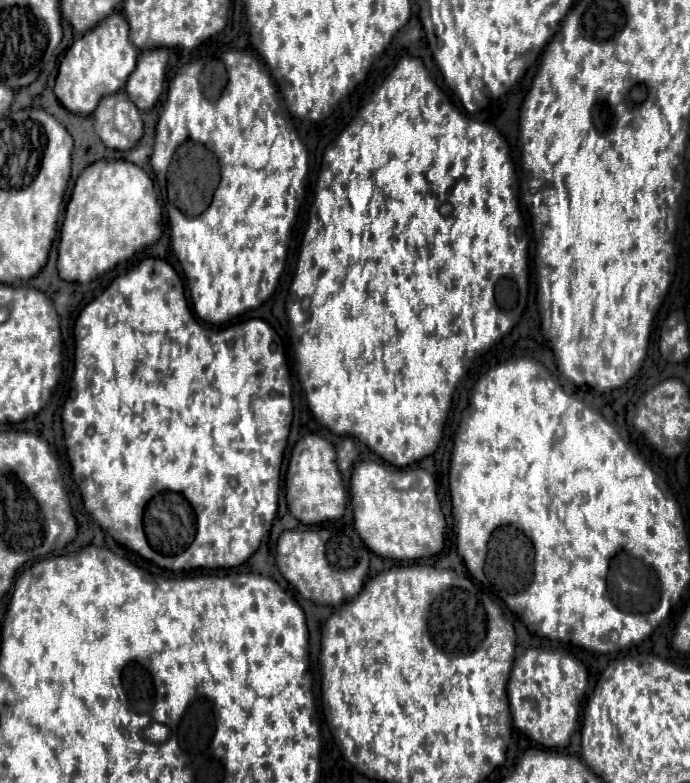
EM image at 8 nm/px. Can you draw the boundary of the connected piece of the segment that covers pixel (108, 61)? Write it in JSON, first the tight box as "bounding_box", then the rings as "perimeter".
{"bounding_box":[55,14,137,114],"perimeter":[[[111,14],[93,30],[71,44],[59,64],[55,96],[73,114],[93,114],[103,96],[119,92],[135,68],[137,48],[129,40],[129,24],[123,14]]]}

